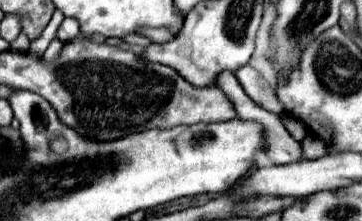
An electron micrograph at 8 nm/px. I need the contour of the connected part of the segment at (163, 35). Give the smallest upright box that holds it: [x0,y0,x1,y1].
[139,28,173,42]

